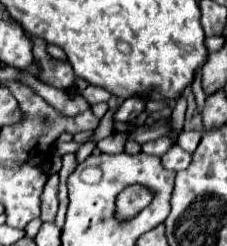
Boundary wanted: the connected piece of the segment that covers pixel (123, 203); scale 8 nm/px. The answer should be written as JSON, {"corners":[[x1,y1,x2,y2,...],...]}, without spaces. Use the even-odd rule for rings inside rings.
{"corners":[[129,186,117,198,117,216,133,218,139,210,143,210,153,200,153,192,145,186]]}

